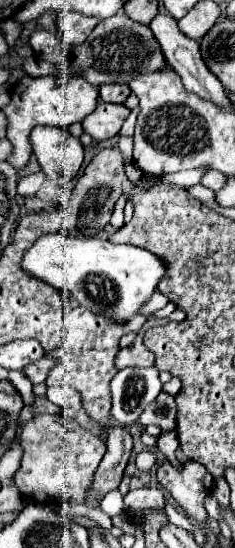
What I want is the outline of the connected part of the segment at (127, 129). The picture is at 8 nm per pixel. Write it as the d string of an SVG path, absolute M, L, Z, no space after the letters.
M139 106L131 110L129 117L124 121L122 128L119 132L120 136L132 136L134 134L135 123L139 111L140 111Z

